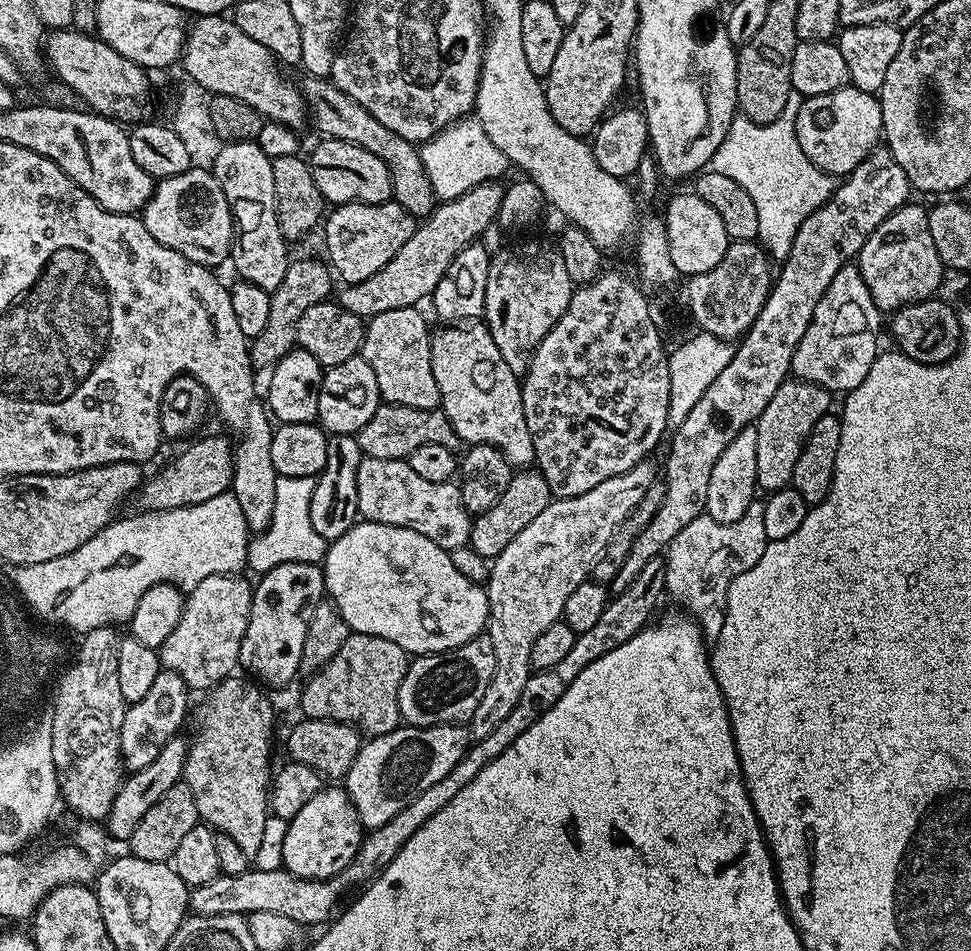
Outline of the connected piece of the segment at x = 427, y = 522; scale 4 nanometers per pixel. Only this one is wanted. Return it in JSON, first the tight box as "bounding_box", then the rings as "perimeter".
{"bounding_box":[357,457,474,550],"perimeter":[[[367,457],[358,466],[357,488],[357,506],[363,519],[415,530],[417,534],[430,538],[430,542],[449,550],[471,541],[474,516],[462,506],[459,483],[429,482],[427,478],[414,474],[407,460]]]}

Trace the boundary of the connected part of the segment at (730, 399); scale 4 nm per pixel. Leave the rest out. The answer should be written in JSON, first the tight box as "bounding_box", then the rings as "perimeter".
{"bounding_box":[610,146,910,593],"perimeter":[[[877,146],[854,171],[837,183],[830,199],[814,210],[802,226],[798,226],[794,246],[790,246],[790,254],[779,265],[780,274],[778,270],[758,318],[735,345],[730,366],[726,366],[726,370],[710,382],[706,394],[698,398],[694,410],[686,414],[684,421],[675,425],[671,433],[672,441],[671,436],[667,441],[662,506],[658,506],[658,514],[650,518],[646,530],[634,538],[626,554],[626,562],[622,562],[622,570],[618,570],[610,582],[613,593],[626,590],[626,586],[642,574],[642,566],[646,566],[646,562],[667,553],[670,542],[674,542],[674,538],[678,538],[678,534],[684,527],[690,526],[694,518],[702,515],[714,464],[743,428],[755,425],[770,398],[774,398],[778,386],[789,379],[794,350],[798,342],[802,342],[802,334],[806,334],[814,306],[818,306],[822,294],[826,294],[826,286],[834,282],[834,274],[838,274],[844,264],[859,257],[866,238],[870,238],[870,234],[874,234],[874,230],[878,230],[890,214],[909,203],[908,192],[910,185],[906,170],[898,166],[887,146]]]}

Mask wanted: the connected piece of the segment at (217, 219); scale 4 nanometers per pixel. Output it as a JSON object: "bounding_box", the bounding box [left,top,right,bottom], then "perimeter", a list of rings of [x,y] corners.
{"bounding_box":[142,167,232,269],"perimeter":[[[191,167],[182,174],[157,179],[152,196],[142,210],[142,219],[146,230],[150,230],[164,248],[178,250],[182,258],[190,258],[190,262],[204,268],[219,269],[219,264],[232,255],[232,207],[218,178],[209,170]]]}

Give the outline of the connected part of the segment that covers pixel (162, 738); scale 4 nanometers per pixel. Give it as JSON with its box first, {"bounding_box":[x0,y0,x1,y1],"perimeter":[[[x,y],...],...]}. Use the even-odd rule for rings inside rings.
{"bounding_box":[120,670,190,773],"perimeter":[[[161,670],[146,695],[125,707],[120,731],[120,759],[129,773],[142,770],[142,766],[150,766],[150,762],[158,758],[162,746],[179,733],[176,731],[183,726],[184,715],[188,712],[188,696],[190,689],[178,674]]]}

